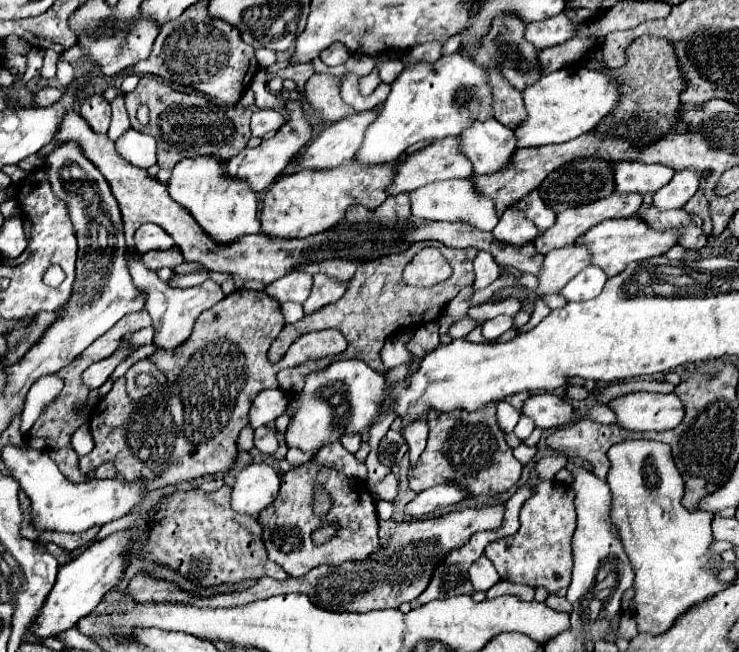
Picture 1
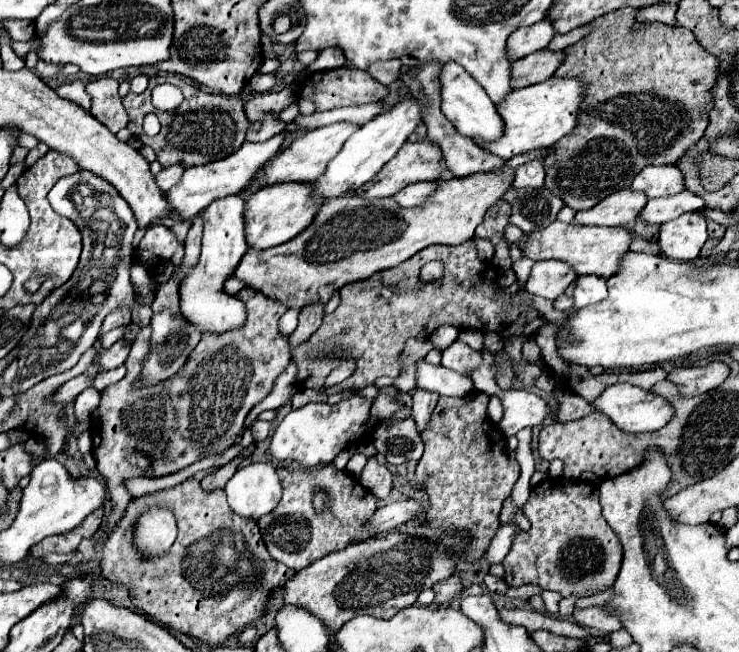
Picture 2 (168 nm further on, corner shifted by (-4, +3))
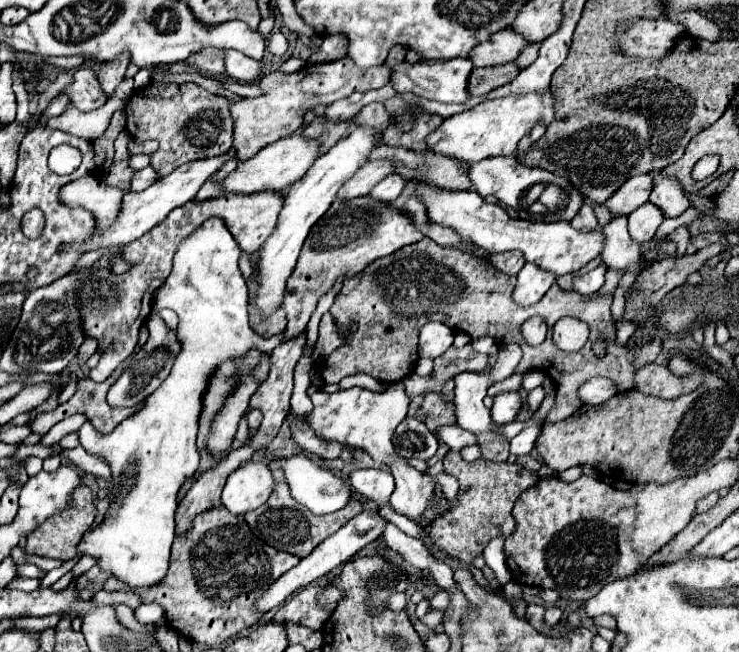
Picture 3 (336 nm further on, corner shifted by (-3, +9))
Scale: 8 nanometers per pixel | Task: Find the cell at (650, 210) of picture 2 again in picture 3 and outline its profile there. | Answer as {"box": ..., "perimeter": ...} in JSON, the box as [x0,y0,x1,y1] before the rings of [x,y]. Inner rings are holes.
{"box":[628,203,664,243],"perimeter":[[[644,203],[642,207],[638,207],[636,211],[632,211],[628,215],[628,231],[632,235],[634,241],[644,243],[648,239],[654,237],[656,229],[660,227],[660,223],[664,221],[664,213],[662,209],[658,209],[654,203]]]}

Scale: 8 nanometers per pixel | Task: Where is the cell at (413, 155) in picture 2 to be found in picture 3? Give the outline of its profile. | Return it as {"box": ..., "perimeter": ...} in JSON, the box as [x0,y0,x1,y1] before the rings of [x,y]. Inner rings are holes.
{"box":[338,159,396,199],"perimeter":[[[376,159],[376,161],[368,161],[366,165],[362,165],[362,169],[358,169],[358,173],[346,181],[346,185],[342,185],[342,189],[338,191],[340,199],[354,199],[360,195],[368,195],[370,189],[374,189],[374,185],[378,185],[378,181],[382,181],[384,177],[396,173],[394,161],[390,159]]]}

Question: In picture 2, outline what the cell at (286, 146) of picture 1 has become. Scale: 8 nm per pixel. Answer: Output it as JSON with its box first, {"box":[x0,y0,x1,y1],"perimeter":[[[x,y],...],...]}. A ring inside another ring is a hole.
{"box":[165,133,285,221],"perimeter":[[[281,133],[281,135],[271,137],[265,143],[243,143],[233,155],[229,155],[225,159],[217,159],[217,161],[197,165],[197,167],[187,167],[183,177],[179,179],[179,183],[173,185],[169,191],[165,191],[169,209],[173,211],[173,215],[179,221],[189,221],[215,199],[221,199],[227,195],[237,195],[239,191],[243,191],[247,187],[247,181],[251,181],[265,167],[265,163],[275,157],[275,153],[283,145],[283,139],[285,139],[285,135]]]}

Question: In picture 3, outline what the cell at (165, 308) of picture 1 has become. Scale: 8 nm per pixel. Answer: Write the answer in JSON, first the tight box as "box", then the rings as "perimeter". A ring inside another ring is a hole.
{"box":[106,315,182,407],"perimeter":[[[152,315],[146,325],[148,325],[148,331],[150,331],[148,341],[144,343],[144,347],[134,357],[128,359],[124,373],[120,375],[120,379],[108,391],[106,401],[110,405],[114,405],[114,407],[132,407],[138,401],[142,401],[146,395],[154,393],[162,385],[162,381],[170,375],[172,365],[174,365],[174,361],[176,361],[176,357],[180,353],[180,345],[182,343],[178,341],[176,331],[168,329],[162,319],[158,319],[158,317]]]}

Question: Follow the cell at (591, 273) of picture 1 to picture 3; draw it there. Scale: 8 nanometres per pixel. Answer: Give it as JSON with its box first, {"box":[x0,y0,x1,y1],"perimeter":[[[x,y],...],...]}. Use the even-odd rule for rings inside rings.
{"box":[574,263,608,295],"perimeter":[[[600,263],[596,269],[592,269],[590,273],[582,275],[580,279],[574,279],[574,289],[580,295],[588,295],[588,293],[596,293],[602,285],[604,285],[604,275],[606,275],[608,267],[604,263]]]}

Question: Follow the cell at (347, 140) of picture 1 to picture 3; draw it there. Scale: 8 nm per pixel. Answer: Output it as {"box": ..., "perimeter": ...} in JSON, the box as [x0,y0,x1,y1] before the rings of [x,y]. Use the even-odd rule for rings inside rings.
{"box":[224,135,320,193],"perimeter":[[[290,135],[284,137],[268,147],[264,147],[260,153],[256,153],[252,159],[238,161],[238,167],[226,177],[224,191],[226,193],[256,193],[256,191],[282,191],[294,185],[298,179],[306,175],[310,165],[320,155],[320,143],[316,139],[308,139],[304,135]]]}

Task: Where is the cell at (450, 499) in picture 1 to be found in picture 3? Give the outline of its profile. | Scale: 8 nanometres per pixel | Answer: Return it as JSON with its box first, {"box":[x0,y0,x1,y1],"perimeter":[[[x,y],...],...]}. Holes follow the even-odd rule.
{"box":[256,509,388,613],"perimeter":[[[374,509],[374,511],[362,511],[362,513],[358,513],[356,517],[352,517],[342,529],[338,529],[334,535],[330,535],[326,541],[322,541],[308,557],[304,557],[304,559],[300,559],[300,563],[296,565],[296,567],[292,567],[288,573],[284,573],[274,585],[270,585],[270,589],[258,599],[258,603],[256,603],[256,609],[258,611],[262,611],[262,613],[268,613],[270,609],[274,609],[274,607],[278,607],[278,605],[282,605],[284,601],[286,601],[286,597],[290,597],[296,589],[300,589],[300,587],[306,587],[308,583],[312,583],[314,579],[318,579],[318,577],[324,577],[324,575],[328,575],[334,567],[338,567],[338,565],[342,565],[342,563],[346,563],[348,559],[352,559],[362,547],[366,547],[368,543],[372,543],[372,541],[376,541],[380,535],[382,535],[382,531],[384,531],[384,527],[388,525],[388,519],[386,517],[382,517],[380,515],[380,509]]]}

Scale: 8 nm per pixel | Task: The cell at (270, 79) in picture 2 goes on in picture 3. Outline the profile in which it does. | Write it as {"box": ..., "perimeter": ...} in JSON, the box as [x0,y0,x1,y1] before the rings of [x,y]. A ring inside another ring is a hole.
{"box":[226,51,262,83],"perimeter":[[[226,51],[226,75],[238,83],[256,83],[260,79],[262,63],[238,51]]]}

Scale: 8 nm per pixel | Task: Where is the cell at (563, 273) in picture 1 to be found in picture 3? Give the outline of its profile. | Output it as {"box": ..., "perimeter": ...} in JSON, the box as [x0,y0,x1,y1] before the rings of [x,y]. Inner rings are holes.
{"box":[514,263,556,307],"perimeter":[[[526,263],[522,271],[518,273],[518,285],[514,289],[514,301],[522,307],[534,305],[544,297],[544,293],[554,285],[556,277],[554,273],[546,273],[544,269],[538,269],[534,263]]]}

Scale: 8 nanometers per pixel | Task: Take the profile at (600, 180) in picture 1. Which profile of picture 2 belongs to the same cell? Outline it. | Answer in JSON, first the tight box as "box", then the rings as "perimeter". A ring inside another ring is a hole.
{"box":[543,7,719,211],"perimeter":[[[621,7],[617,11],[611,11],[599,19],[595,19],[591,23],[591,33],[585,35],[581,41],[577,41],[575,45],[567,47],[565,49],[565,59],[563,63],[559,65],[559,69],[555,71],[557,77],[575,77],[583,83],[585,87],[585,99],[581,101],[581,109],[579,109],[579,117],[577,117],[577,125],[575,129],[565,135],[563,139],[559,139],[555,145],[551,145],[549,153],[545,155],[543,159],[543,167],[545,167],[545,187],[549,191],[555,191],[555,195],[559,195],[565,205],[569,205],[571,209],[575,211],[583,211],[583,209],[591,209],[595,207],[601,199],[605,199],[607,195],[615,193],[615,191],[621,191],[625,187],[631,185],[633,177],[645,167],[645,165],[673,165],[679,155],[683,155],[691,145],[695,145],[707,125],[709,125],[709,111],[713,109],[713,87],[715,87],[715,81],[717,81],[717,75],[719,75],[719,59],[715,59],[715,55],[711,55],[709,51],[705,51],[699,41],[695,39],[695,35],[683,27],[667,27],[663,23],[647,23],[643,29],[639,31],[633,31],[633,25],[637,23],[635,15],[637,15],[637,7]]]}

